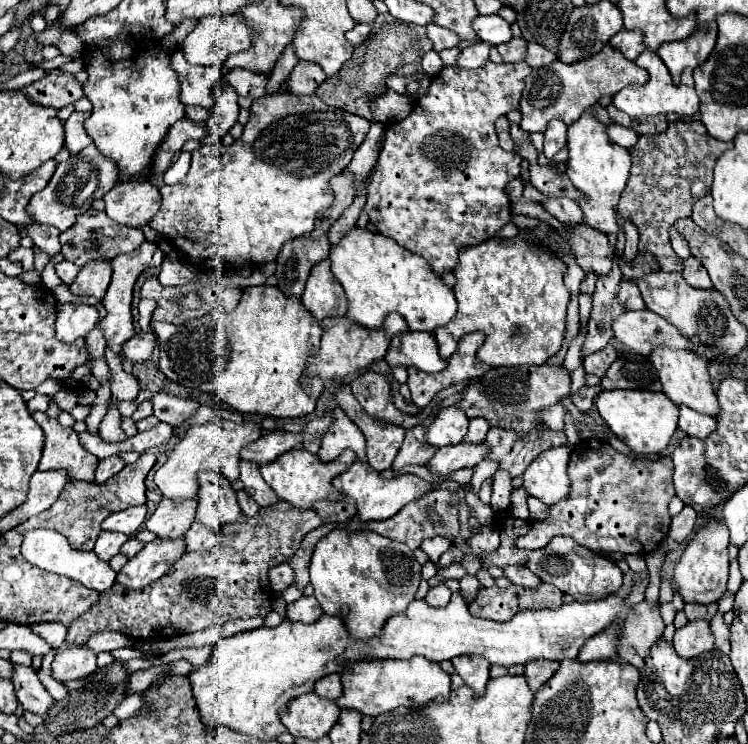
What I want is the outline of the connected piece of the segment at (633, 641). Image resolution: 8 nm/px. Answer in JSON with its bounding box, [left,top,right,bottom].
[618,603,664,659]

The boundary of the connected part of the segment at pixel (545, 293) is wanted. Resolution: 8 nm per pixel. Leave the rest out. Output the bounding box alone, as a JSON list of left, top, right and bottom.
[436,235,570,367]

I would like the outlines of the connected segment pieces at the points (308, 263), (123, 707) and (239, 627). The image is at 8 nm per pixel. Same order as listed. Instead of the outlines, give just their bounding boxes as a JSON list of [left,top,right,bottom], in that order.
[[276,237,330,297],[114,693,142,719],[222,617,264,637]]

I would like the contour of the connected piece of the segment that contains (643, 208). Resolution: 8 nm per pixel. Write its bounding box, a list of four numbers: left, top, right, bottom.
[618,121,730,271]

